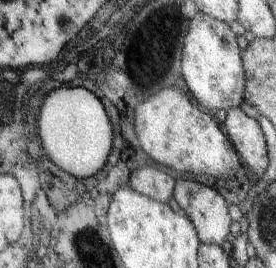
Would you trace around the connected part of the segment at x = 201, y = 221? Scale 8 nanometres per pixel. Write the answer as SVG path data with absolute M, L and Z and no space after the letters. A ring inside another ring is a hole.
M176 179L172 197L193 224L200 243L220 247L232 222L223 197L211 187L184 179Z

